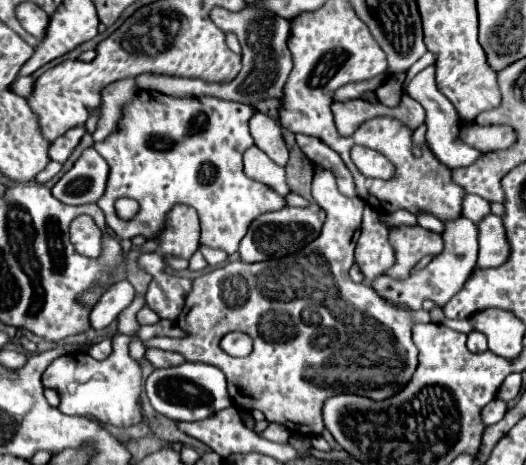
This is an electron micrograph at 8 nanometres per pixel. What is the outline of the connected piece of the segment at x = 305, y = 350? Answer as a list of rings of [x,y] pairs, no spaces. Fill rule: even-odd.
[[[316,172],[312,180],[312,198],[326,212],[322,234],[316,242],[308,244],[296,254],[280,260],[268,260],[258,264],[230,262],[210,274],[202,274],[194,280],[192,292],[186,296],[178,326],[190,336],[186,338],[150,338],[146,348],[170,350],[182,354],[188,362],[204,362],[220,368],[228,380],[228,392],[238,408],[260,410],[268,422],[298,424],[298,434],[312,436],[324,430],[322,404],[326,396],[340,392],[352,392],[374,400],[384,400],[390,394],[400,392],[412,378],[418,366],[418,348],[412,342],[410,328],[414,322],[430,322],[426,310],[398,310],[376,296],[366,284],[354,284],[348,270],[354,264],[354,246],[360,236],[364,202],[360,198],[348,198],[338,192],[332,172]],[[302,312],[308,314],[308,324],[302,320]],[[232,330],[240,330],[254,340],[254,350],[248,358],[232,358],[220,348],[220,338]]]

